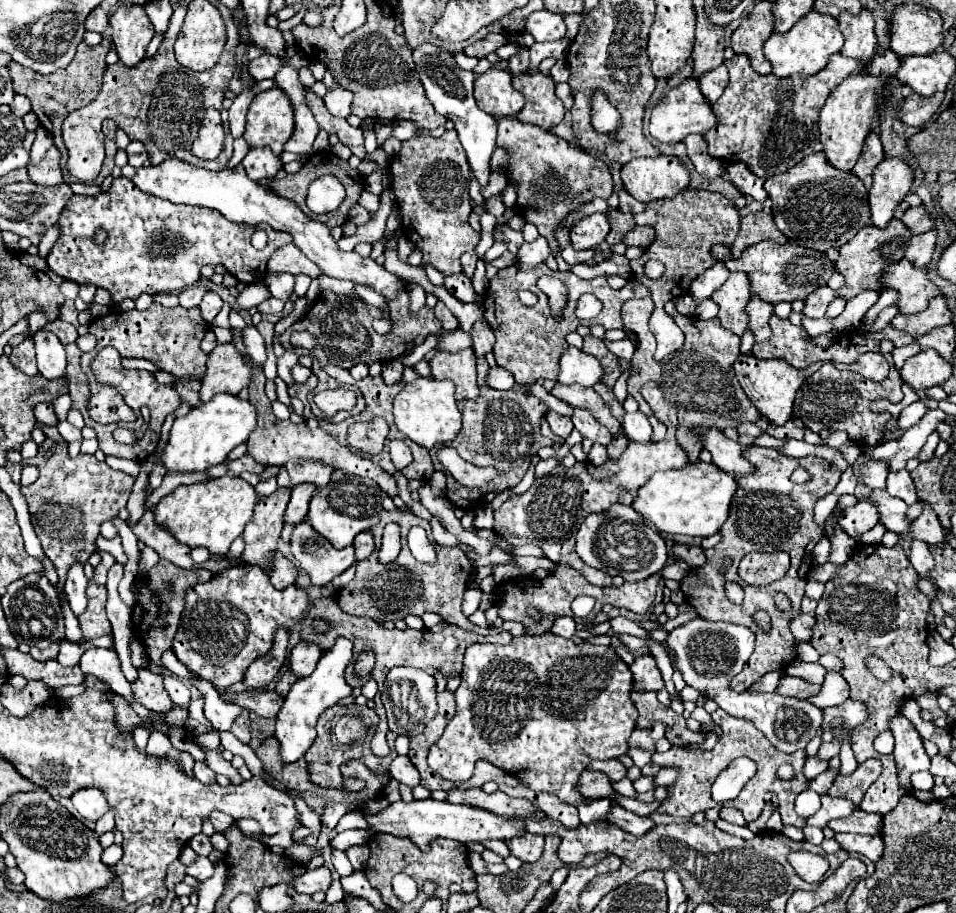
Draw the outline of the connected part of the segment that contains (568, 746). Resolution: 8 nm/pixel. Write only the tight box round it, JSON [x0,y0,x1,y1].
[427,633,637,823]

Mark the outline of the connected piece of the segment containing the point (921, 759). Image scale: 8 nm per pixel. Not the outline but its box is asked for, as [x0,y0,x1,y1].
[889,715,929,787]

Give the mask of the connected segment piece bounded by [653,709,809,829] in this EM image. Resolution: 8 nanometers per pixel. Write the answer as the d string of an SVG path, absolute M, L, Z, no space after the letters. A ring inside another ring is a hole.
M717 709L715 713L711 713L713 721L721 725L723 729L723 737L715 743L715 747L711 751L689 751L685 747L671 747L667 753L655 753L653 755L653 763L657 763L659 767L675 767L679 771L679 777L675 779L673 785L667 787L669 795L667 799L661 803L663 811L667 815L673 815L673 817L683 817L683 819L691 819L695 813L699 811L707 811L711 807L715 807L715 801L709 797L709 791L711 791L711 785L713 781L717 779L717 775L735 759L735 757L741 757L741 755L747 755L749 759L753 759L757 763L757 775L747 781L747 785L743 787L743 791L733 799L733 801L727 801L723 805L731 805L735 809L739 809L745 817L747 823L759 819L763 807L765 807L765 793L773 793L777 795L777 801L779 801L779 807L781 807L781 821L783 825L795 825L799 829L805 827L805 819L799 817L795 811L793 811L793 801L795 797L807 789L807 783L809 779L803 775L803 763L807 759L805 751L795 751L795 753L783 753L783 751L777 751L767 739L765 735L761 735L761 731L757 731L753 727L753 723L749 719L741 719L741 717L733 717L721 709ZM779 761L783 763L789 763L795 767L797 771L797 777L793 781L779 781L775 777L775 771L779 767Z

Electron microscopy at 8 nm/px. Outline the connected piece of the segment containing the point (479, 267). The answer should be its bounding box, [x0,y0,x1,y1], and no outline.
[472,260,489,294]

